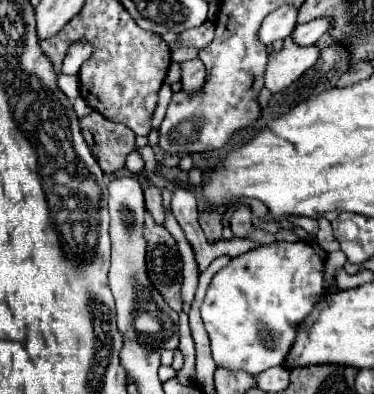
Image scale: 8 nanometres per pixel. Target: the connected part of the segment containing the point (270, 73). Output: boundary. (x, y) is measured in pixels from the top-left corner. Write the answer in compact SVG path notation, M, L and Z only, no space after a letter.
M283 41L281 51L273 51L269 55L267 67L265 67L265 87L271 93L279 93L285 87L289 87L293 81L297 81L307 69L311 69L319 59L319 49L315 45L311 47L299 47L291 41Z

